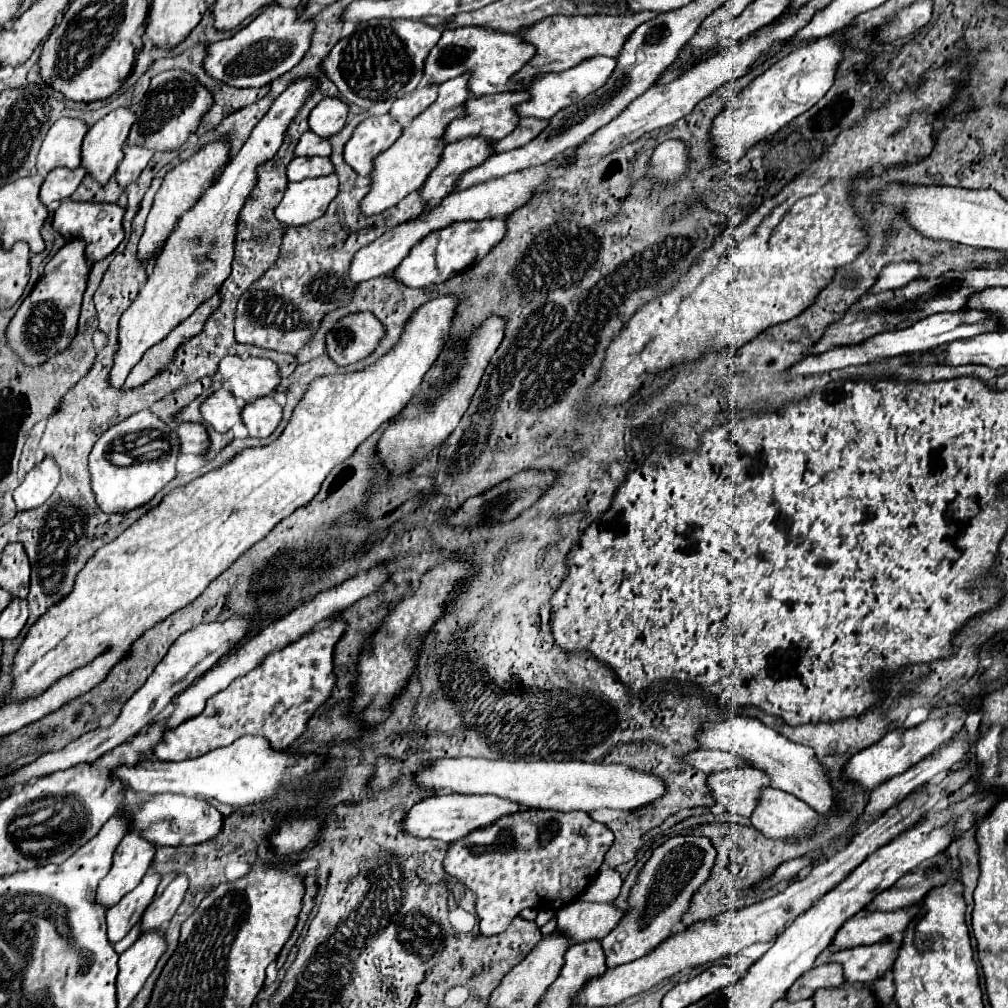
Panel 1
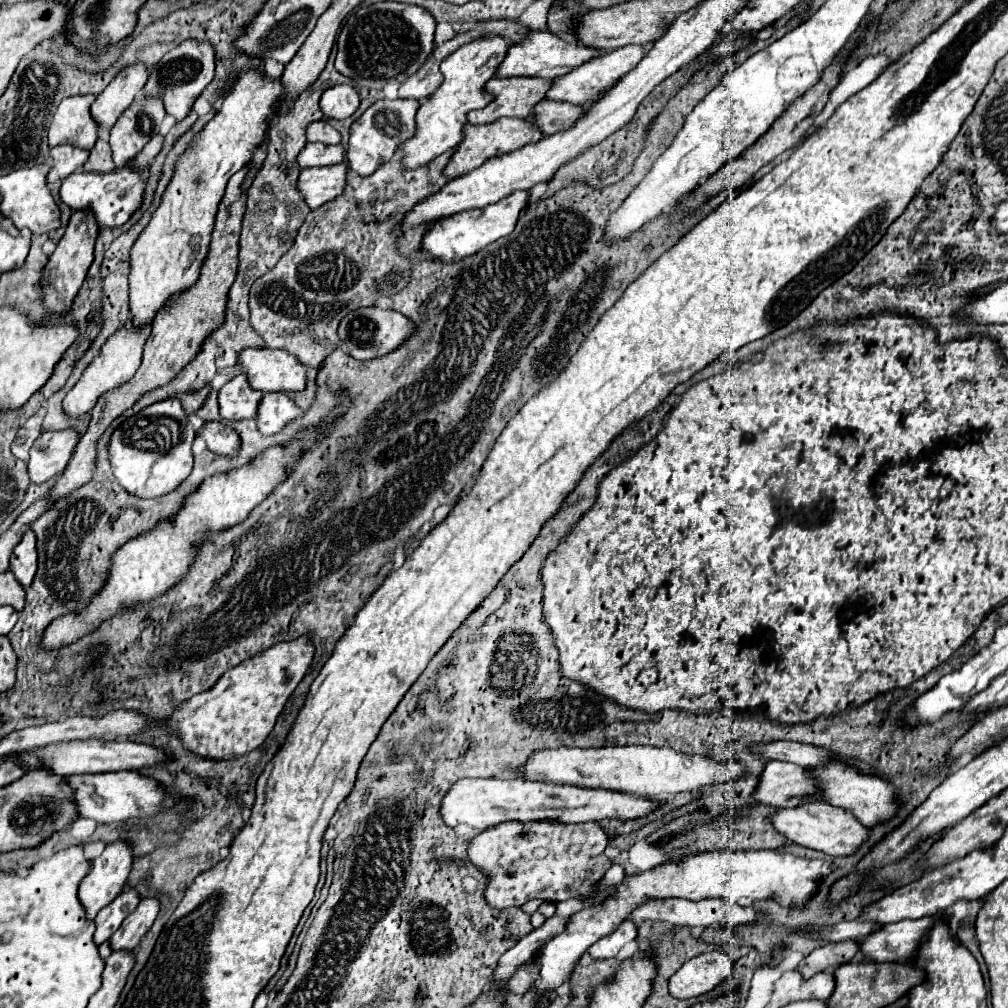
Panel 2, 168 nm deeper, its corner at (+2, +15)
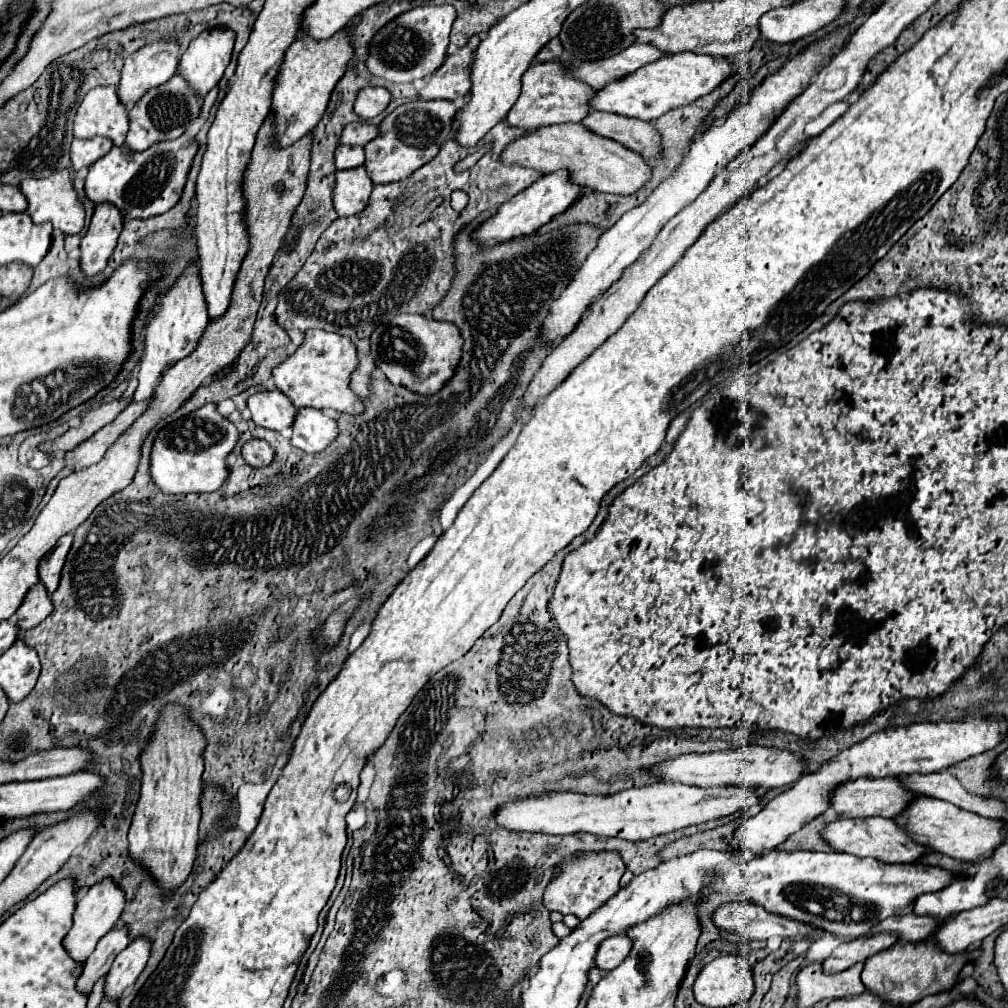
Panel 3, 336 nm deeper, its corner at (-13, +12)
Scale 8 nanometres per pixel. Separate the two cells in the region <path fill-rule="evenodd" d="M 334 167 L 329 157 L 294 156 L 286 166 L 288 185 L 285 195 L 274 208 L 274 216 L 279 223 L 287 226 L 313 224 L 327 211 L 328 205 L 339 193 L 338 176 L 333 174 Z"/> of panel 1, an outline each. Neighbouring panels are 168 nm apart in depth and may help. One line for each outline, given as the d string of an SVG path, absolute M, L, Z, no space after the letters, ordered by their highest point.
M294 156L286 166L289 182L305 181L316 177L333 174L334 167L329 157Z
M335 174L289 182L285 195L274 208L274 216L287 226L313 224L324 215L338 193L339 182Z

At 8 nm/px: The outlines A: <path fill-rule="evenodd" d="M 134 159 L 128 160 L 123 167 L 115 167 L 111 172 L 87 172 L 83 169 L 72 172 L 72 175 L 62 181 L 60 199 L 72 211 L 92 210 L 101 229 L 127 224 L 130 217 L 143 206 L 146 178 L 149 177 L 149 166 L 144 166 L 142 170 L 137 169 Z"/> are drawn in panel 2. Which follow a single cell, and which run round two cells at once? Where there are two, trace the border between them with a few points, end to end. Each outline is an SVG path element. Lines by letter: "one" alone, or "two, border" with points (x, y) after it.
A: one

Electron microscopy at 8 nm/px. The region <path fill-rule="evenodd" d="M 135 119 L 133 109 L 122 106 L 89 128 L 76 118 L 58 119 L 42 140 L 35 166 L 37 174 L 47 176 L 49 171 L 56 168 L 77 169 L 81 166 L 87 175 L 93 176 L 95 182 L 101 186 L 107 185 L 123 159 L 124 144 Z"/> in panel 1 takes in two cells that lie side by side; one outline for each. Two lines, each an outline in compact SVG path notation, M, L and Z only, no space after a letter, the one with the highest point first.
M120 107L89 127L81 145L81 167L101 186L107 185L123 159L123 148L136 119L133 109Z
M60 118L44 136L35 168L47 176L56 168L77 169L81 166L81 145L88 126L76 118Z

